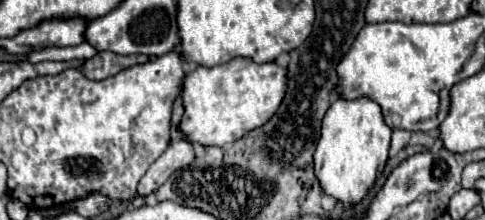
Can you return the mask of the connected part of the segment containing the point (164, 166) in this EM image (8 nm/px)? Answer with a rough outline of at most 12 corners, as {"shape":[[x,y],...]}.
{"shape":[[180,133],[148,167],[138,195],[154,193],[174,171],[188,167],[196,153]]}

